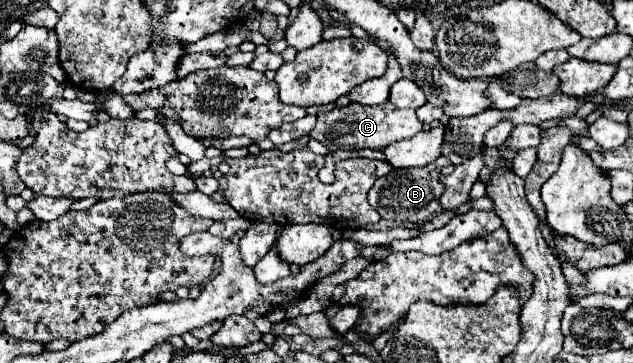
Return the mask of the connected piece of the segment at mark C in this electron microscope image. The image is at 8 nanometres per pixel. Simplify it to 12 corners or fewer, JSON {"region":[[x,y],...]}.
{"region":[[391,102],[317,116],[331,150],[383,150],[423,128]]}

